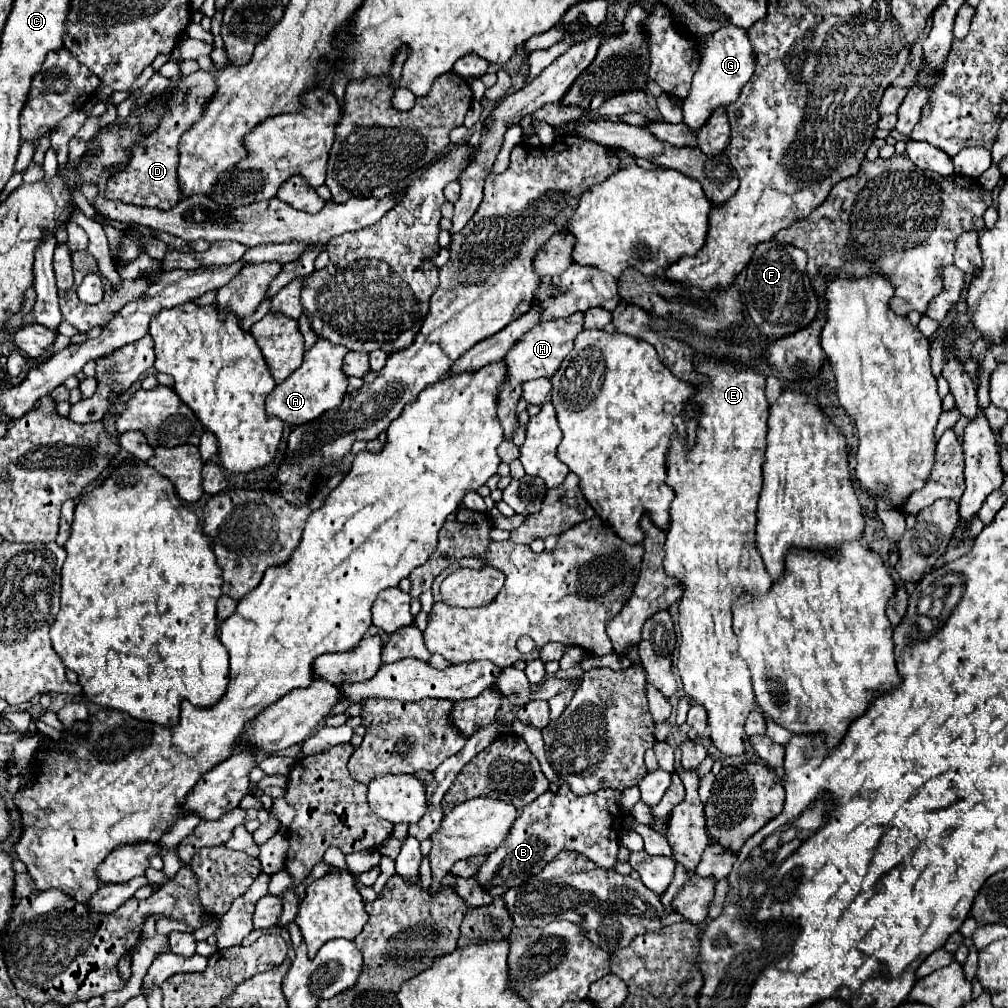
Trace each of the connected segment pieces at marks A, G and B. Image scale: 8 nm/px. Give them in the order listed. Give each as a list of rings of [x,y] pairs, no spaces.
[[[318,338],[318,342],[304,354],[302,366],[288,380],[276,384],[274,392],[270,392],[266,400],[266,414],[276,416],[290,426],[302,426],[316,420],[326,410],[338,406],[348,388],[348,378],[342,372],[342,360],[346,352],[346,348],[334,346],[328,340]]]
[[[726,26],[710,36],[704,36],[702,38],[702,66],[694,74],[692,88],[686,100],[682,102],[682,122],[690,130],[700,130],[716,108],[728,106],[738,98],[742,86],[750,80],[752,72],[754,72],[754,52],[750,48],[750,40],[744,28]]]
[[[562,784],[558,794],[544,792],[534,802],[530,802],[520,816],[514,820],[506,840],[486,856],[482,866],[476,872],[478,884],[490,896],[502,896],[510,888],[542,872],[542,868],[562,850],[572,850],[588,856],[594,864],[606,870],[618,870],[620,874],[630,874],[632,868],[628,862],[618,862],[618,838],[622,834],[622,810],[618,806],[618,790],[598,790],[588,796],[578,796],[570,792],[568,784]]]

